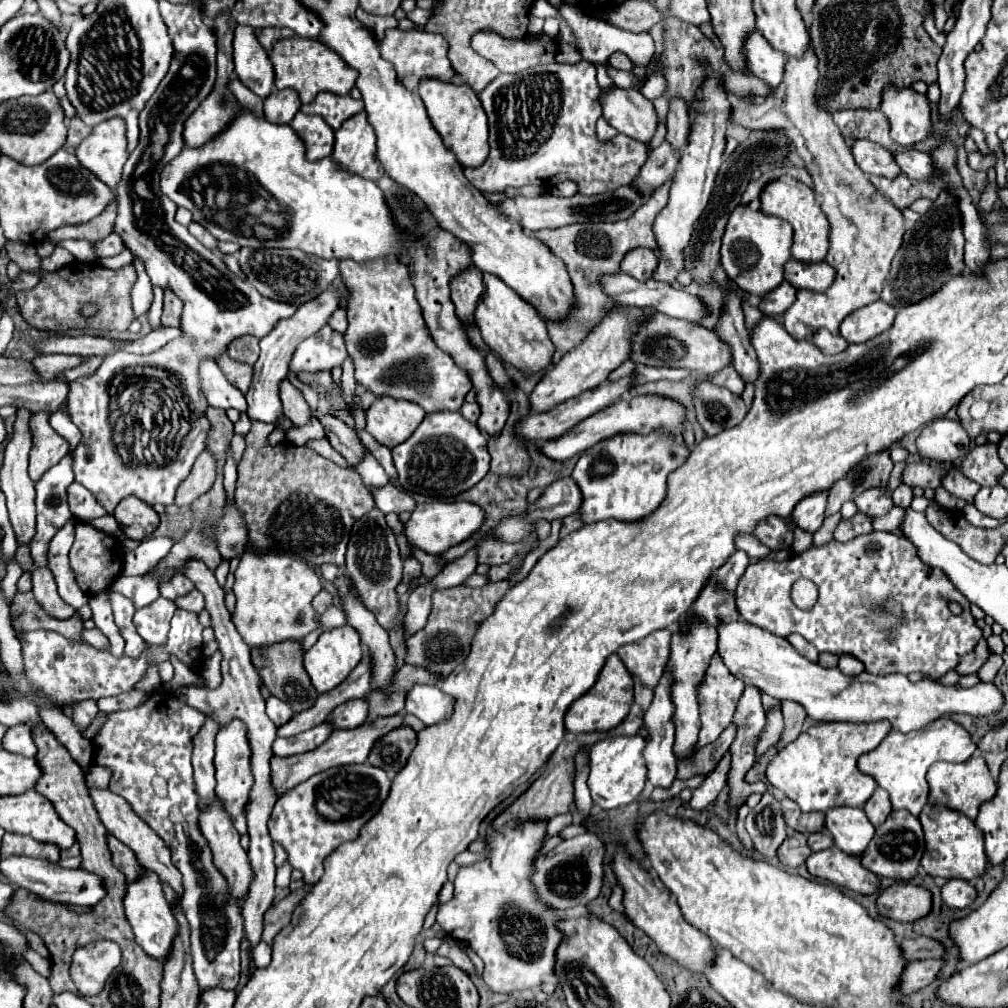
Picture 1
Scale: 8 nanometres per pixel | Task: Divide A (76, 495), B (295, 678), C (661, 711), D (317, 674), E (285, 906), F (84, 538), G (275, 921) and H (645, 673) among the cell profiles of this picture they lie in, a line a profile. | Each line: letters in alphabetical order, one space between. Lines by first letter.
A
B
C
D
E G
F
H

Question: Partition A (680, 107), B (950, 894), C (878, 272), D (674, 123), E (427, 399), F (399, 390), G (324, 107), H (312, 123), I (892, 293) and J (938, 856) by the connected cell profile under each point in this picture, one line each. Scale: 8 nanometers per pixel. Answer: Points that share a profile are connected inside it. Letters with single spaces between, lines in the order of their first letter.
A D
B
C
E F
G
H
I
J

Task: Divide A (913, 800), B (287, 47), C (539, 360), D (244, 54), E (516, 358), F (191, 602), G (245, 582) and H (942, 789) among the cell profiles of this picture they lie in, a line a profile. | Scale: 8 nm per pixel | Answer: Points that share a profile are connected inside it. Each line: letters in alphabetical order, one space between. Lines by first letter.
A
B
C E
D
F
G
H

